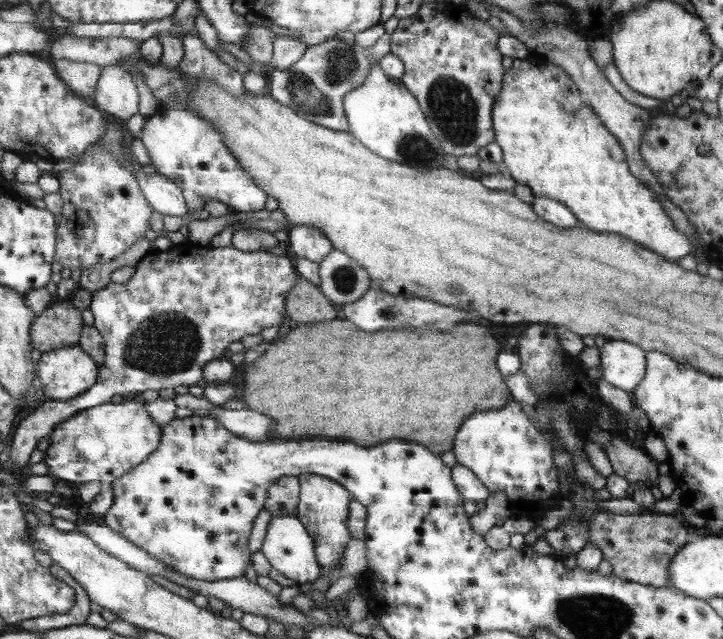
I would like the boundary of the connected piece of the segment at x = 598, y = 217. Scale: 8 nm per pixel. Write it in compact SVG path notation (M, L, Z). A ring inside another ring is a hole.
M537 52L525 60L514 59L512 67L504 75L503 90L495 98L495 141L502 147L504 164L516 184L530 188L535 197L544 196L564 202L564 206L568 206L572 214L576 214L576 218L580 218L580 222L584 222L590 230L626 236L632 242L648 246L648 250L664 254L668 260L680 260L694 252L694 242L676 229L656 199L656 193L630 174L623 145L584 100L567 71L555 63L549 63L545 54Z

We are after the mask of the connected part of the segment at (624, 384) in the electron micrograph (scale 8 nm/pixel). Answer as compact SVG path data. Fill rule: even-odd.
M624 339L606 340L598 351L600 351L600 366L598 368L602 371L600 379L604 379L608 384L632 394L647 374L647 353L643 347L626 342Z

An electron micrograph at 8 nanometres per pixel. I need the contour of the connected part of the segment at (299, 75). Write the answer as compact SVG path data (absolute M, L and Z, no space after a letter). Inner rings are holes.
M388 32L370 48L358 46L352 37L330 37L327 42L308 47L302 58L287 71L272 67L272 73L265 74L267 92L276 102L299 111L300 116L312 119L315 124L330 130L349 132L350 126L343 107L344 95L361 88L369 76L372 62L380 62L387 53L391 53L391 35Z

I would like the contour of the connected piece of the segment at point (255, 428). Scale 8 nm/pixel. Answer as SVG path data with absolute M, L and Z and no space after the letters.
M215 408L212 416L223 423L225 427L235 435L252 441L270 441L272 432L272 418L266 418L264 414L243 409Z

